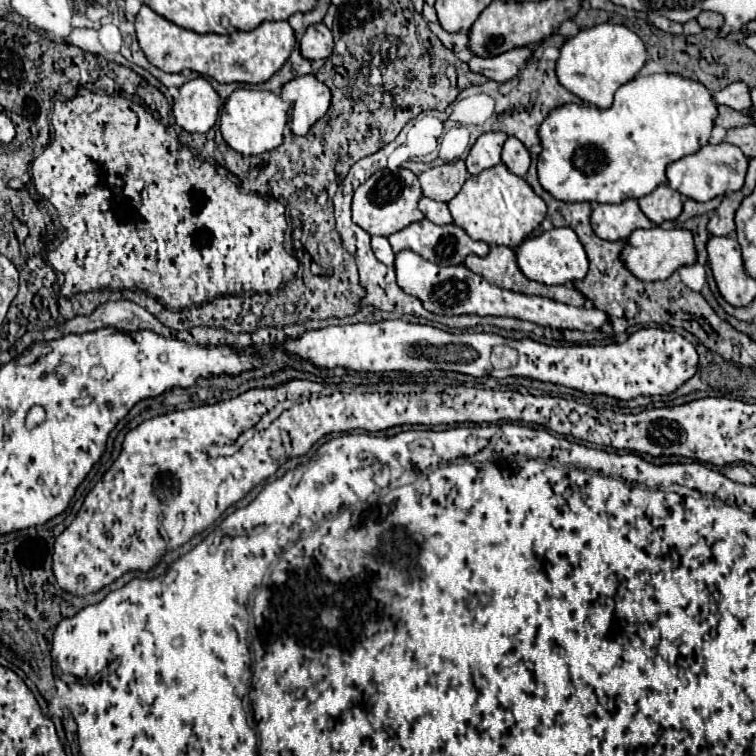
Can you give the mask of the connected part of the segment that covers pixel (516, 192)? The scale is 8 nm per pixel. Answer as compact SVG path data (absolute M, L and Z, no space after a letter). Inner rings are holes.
M502 163L476 177L468 177L460 193L448 201L448 209L454 217L454 225L462 227L474 241L506 245L510 249L522 243L546 217L546 203L522 177L510 173Z

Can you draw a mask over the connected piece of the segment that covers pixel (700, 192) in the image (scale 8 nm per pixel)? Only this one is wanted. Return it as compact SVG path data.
M708 143L696 153L670 163L670 167L666 167L666 177L670 189L686 195L688 199L710 201L718 195L724 195L726 191L742 189L746 169L748 169L748 159L742 155L742 151L738 151L738 147L730 143L718 143L718 145Z

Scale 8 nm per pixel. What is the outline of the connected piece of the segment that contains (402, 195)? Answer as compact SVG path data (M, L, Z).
M398 169L398 171L376 171L370 179L366 179L356 191L352 199L352 221L360 225L366 233L370 235L382 235L388 237L406 225L414 221L422 221L424 215L418 209L418 201L422 197L420 183L416 175L408 169Z

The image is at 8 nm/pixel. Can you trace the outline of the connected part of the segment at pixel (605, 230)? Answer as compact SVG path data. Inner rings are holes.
M636 199L618 205L592 203L592 229L606 241L624 241L634 229L650 229L654 223L640 211Z

